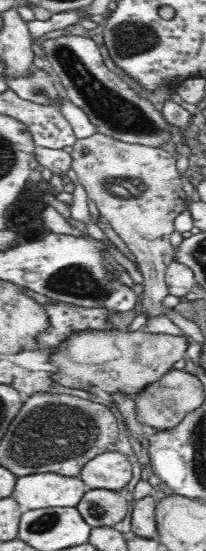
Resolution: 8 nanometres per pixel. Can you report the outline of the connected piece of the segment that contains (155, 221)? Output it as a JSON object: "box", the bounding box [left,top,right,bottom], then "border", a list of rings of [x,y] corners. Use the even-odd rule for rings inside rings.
{"box":[69,133,188,318],"border":[[[99,133],[77,140],[69,155],[73,157],[72,177],[83,185],[100,215],[109,221],[136,258],[144,278],[142,306],[146,318],[161,316],[163,300],[170,294],[166,270],[174,261],[170,242],[175,232],[173,222],[188,206],[175,158],[161,147],[129,144]]]}

